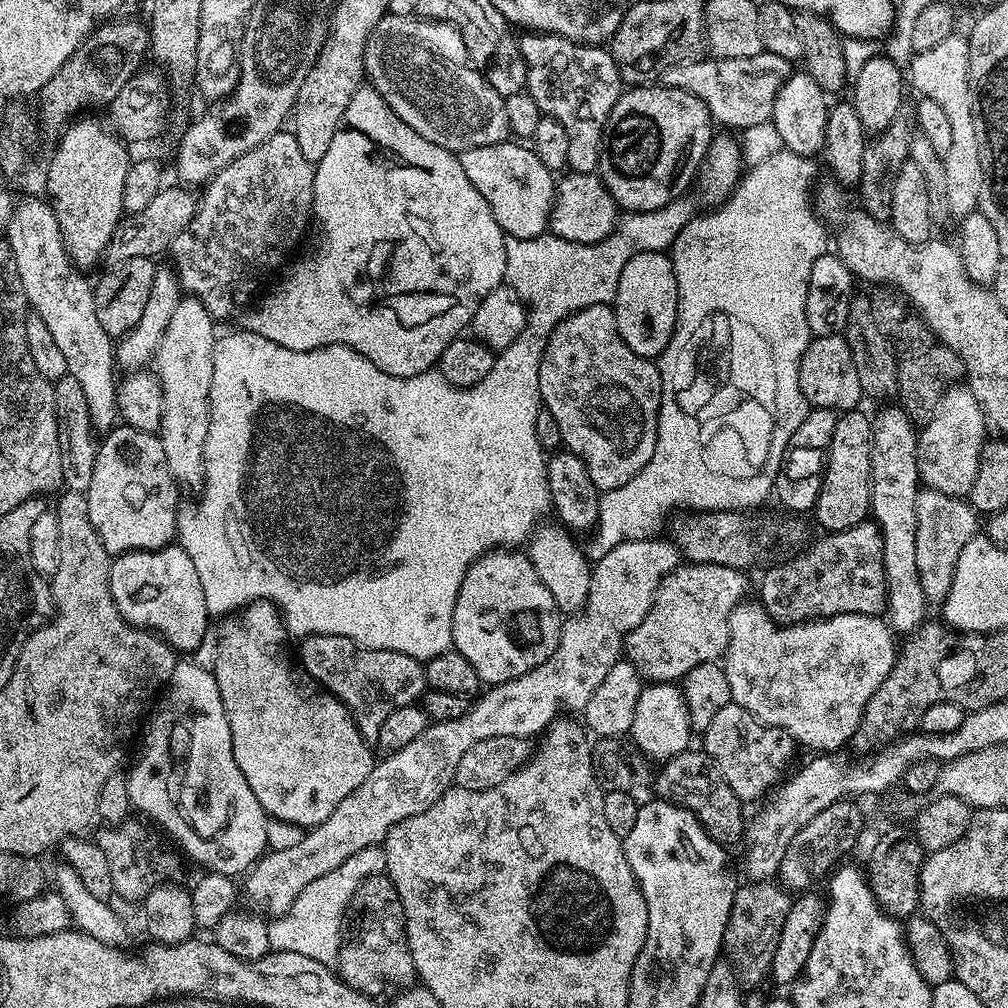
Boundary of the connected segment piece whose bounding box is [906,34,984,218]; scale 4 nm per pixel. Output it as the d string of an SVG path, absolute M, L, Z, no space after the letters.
M953 34L942 38L938 46L934 46L925 52L917 52L913 55L911 63L907 65L906 76L914 87L920 91L919 95L926 100L938 102L942 111L950 122L950 142L944 161L944 198L943 203L948 204L950 211L956 218L962 218L968 212L977 211L980 191L984 185L984 171L982 170L982 158L980 157L981 137L978 135L978 117L972 102L972 83L968 80L968 67L970 66L970 46L967 35Z

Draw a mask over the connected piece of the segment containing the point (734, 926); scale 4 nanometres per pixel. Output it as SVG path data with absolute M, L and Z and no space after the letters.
M744 882L735 889L728 924L724 927L723 955L741 985L756 984L771 970L775 947L778 946L782 922L790 910L793 897L789 889L776 882Z

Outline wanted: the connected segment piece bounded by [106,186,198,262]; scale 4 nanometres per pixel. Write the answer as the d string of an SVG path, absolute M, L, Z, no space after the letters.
M188 186L176 188L161 187L158 194L142 210L125 215L114 230L106 253L109 261L125 260L135 256L156 258L160 251L167 249L172 239L190 222L196 212L197 193Z

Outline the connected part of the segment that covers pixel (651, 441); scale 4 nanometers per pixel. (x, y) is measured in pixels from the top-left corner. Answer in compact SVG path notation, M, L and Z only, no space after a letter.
M609 305L586 306L582 310L573 312L572 315L556 325L548 339L544 356L540 360L538 382L540 383L540 399L543 407L550 414L554 414L554 422L558 422L563 447L567 451L573 452L578 458L582 458L582 462L588 467L590 482L594 482L594 486L601 493L614 490L618 486L626 486L626 482L630 482L630 478L634 478L634 474L638 474L642 470L642 466L646 466L646 462L650 462L656 445L656 422L660 415L660 370L649 357L634 354L634 350L630 350L630 346L626 346L626 342L616 329L615 311Z

